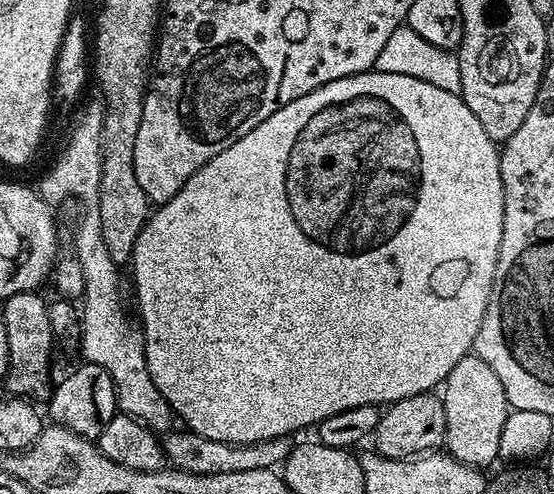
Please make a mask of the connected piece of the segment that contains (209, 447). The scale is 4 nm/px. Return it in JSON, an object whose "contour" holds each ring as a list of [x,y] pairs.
{"contour":[[[315,427],[303,428],[290,436],[279,436],[253,444],[231,444],[214,442],[214,438],[202,438],[202,434],[172,430],[163,437],[162,445],[167,463],[190,474],[235,474],[237,470],[262,470],[283,465],[286,457],[300,444],[317,443]]]}

